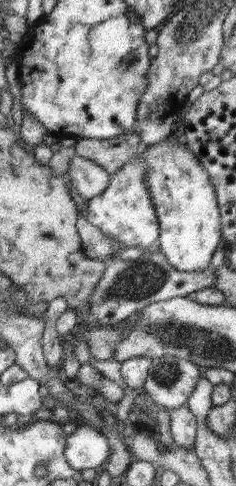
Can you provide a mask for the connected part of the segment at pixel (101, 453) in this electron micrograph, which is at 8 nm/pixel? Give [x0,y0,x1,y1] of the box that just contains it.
[63,425,109,469]

